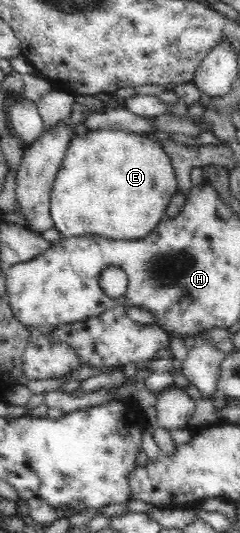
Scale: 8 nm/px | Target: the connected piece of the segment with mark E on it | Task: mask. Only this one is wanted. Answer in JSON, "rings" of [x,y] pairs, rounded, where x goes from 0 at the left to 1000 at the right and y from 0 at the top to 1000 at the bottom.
{"rings":[[[379,242],[350,251],[329,251],[288,272],[271,296],[254,300],[246,321],[208,366],[208,402],[225,418],[225,428],[263,447],[300,447],[342,441],[404,441],[454,450],[567,450],[596,448],[621,435],[633,435],[663,417],[692,405],[692,392],[713,371],[742,356],[738,330],[713,306],[713,296],[688,287],[688,278],[667,263],[629,253],[583,251],[508,242]]]}

